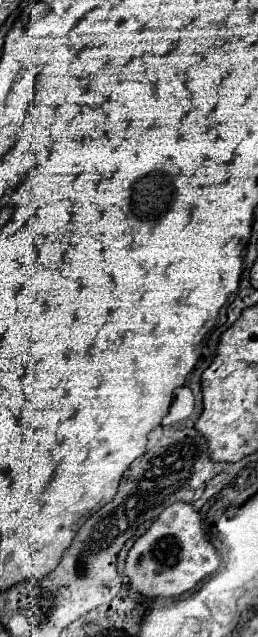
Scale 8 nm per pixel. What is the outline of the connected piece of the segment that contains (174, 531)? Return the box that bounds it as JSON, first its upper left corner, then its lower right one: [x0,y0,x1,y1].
[124,503,220,597]

